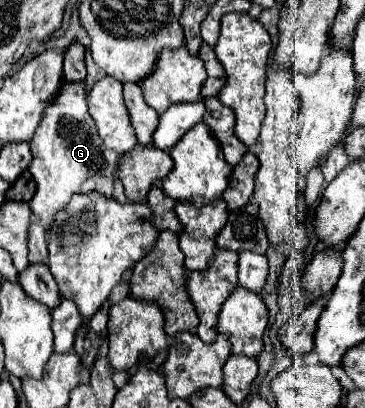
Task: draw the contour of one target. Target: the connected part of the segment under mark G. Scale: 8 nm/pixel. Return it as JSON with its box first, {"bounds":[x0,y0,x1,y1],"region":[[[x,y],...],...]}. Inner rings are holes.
{"bounds":[28,39,118,229],"region":[[[76,39],[64,51],[64,83],[54,97],[54,101],[44,109],[42,121],[30,141],[32,161],[28,171],[36,181],[36,195],[28,203],[32,213],[40,217],[42,227],[48,229],[54,215],[62,211],[74,193],[100,191],[112,197],[114,171],[118,165],[118,155],[114,149],[102,145],[102,139],[96,133],[96,125],[88,113],[86,105],[86,65],[84,65],[84,45]],[[74,81],[74,83],[70,83]]]}

